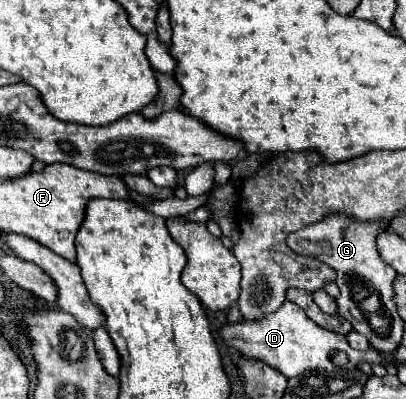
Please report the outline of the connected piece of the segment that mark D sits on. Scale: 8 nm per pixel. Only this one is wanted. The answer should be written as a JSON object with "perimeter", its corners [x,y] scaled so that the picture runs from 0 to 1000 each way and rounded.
{"perimeter":[[[700,754],[700,764],[680,779],[655,789],[650,799],[635,805],[586,805],[586,810],[557,810],[542,825],[542,845],[552,850],[552,860],[571,875],[581,875],[601,900],[626,900],[626,905],[645,905],[655,915],[665,915],[670,925],[690,930],[700,945],[729,945],[739,935],[754,930],[823,930],[823,910],[818,910],[818,890],[828,880],[842,880],[857,890],[857,920],[877,920],[887,905],[906,905],[911,915],[946,915],[946,900],[931,890],[931,880],[921,875],[901,875],[901,880],[872,880],[847,840],[833,840],[823,830],[793,825],[788,815],[778,815],[754,784],[749,774],[739,774],[729,759],[719,754]]]}

